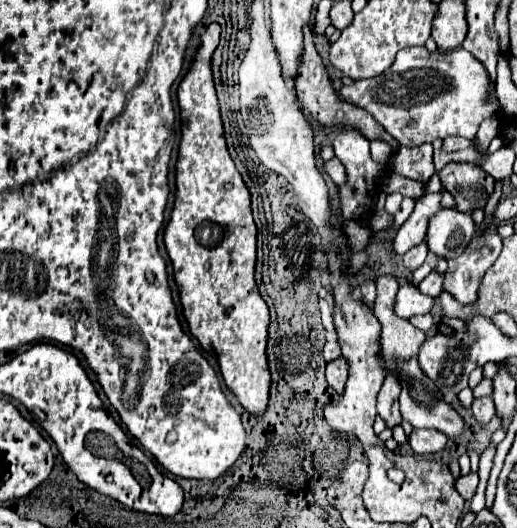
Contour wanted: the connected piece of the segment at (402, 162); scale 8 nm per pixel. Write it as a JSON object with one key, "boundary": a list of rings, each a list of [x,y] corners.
{"boundary":[[[422,144],[416,148],[398,148],[390,158],[390,170],[406,178],[414,178],[422,182],[426,188],[428,180],[436,174],[432,164],[432,144]]]}

